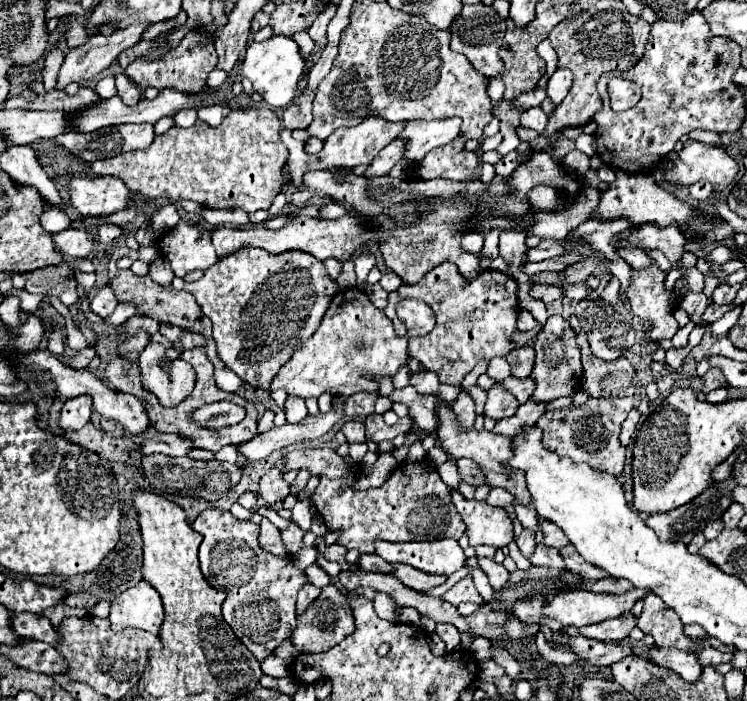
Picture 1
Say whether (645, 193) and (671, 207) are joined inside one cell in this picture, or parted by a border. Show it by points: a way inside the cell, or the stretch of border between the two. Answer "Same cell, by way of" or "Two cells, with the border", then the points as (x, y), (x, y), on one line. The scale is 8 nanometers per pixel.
Same cell, by way of (658, 197)

